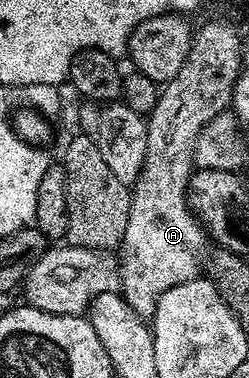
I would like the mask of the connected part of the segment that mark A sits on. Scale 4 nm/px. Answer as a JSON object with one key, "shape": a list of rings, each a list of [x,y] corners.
{"shape":[[[162,89],[154,112],[149,114],[146,126],[148,151],[142,176],[132,186],[131,213],[120,244],[120,294],[138,318],[153,318],[157,303],[166,291],[199,276],[202,248],[208,245],[208,234],[190,210],[186,188],[190,186],[190,174],[196,169],[194,148],[200,131],[213,117],[227,112],[230,104],[231,100],[222,97],[222,93],[167,93]]]}

